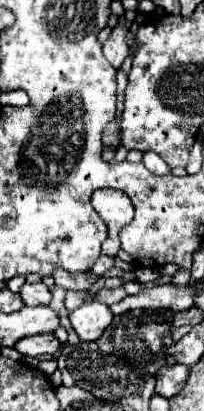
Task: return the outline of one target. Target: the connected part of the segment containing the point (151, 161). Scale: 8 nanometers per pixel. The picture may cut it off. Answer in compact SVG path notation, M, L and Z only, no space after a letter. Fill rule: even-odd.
M146 152L142 162L146 162L146 168L150 168L152 174L168 174L170 172L170 166L156 152Z

